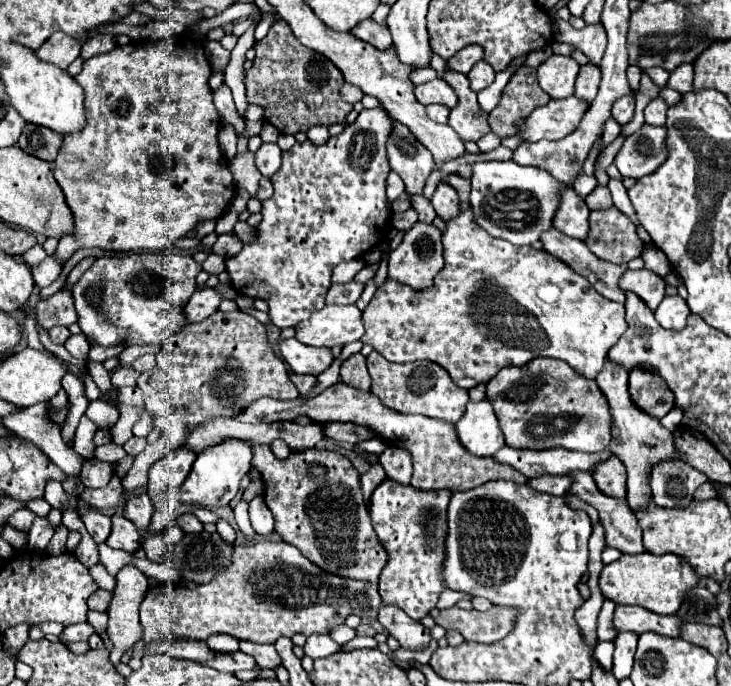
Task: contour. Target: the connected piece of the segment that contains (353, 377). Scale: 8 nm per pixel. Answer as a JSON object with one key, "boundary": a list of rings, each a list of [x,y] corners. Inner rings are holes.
{"boundary":[[[361,353],[351,355],[343,365],[341,365],[341,381],[347,385],[353,385],[361,391],[371,389],[371,377],[367,373],[367,363]]]}

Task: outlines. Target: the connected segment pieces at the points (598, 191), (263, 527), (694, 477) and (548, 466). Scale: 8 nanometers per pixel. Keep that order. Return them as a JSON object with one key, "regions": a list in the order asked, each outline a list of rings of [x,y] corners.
{"regions":[[[[601,185],[595,187],[595,191],[591,191],[591,193],[585,197],[585,203],[587,203],[587,207],[589,207],[591,211],[595,211],[595,209],[607,209],[607,207],[613,205],[609,189],[607,189],[607,187],[601,187]]],[[[255,497],[249,503],[249,519],[251,519],[253,529],[259,535],[267,537],[273,531],[273,515],[271,515],[271,509],[267,507],[267,503],[265,503],[263,497]]],[[[683,461],[659,463],[651,475],[653,503],[665,509],[685,509],[691,505],[695,489],[705,481],[703,473]]],[[[505,447],[501,453],[495,453],[493,459],[505,463],[527,479],[539,475],[569,475],[573,471],[593,471],[595,465],[607,461],[613,455],[611,451],[601,453],[581,453],[581,451],[567,451],[567,449],[549,449],[549,451],[519,451]]]]}

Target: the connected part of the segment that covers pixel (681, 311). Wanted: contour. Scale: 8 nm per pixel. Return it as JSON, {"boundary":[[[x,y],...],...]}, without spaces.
{"boundary":[[[673,295],[673,297],[665,297],[659,303],[659,307],[655,311],[655,319],[665,329],[683,329],[689,313],[691,311],[689,311],[687,303],[679,295]]]}

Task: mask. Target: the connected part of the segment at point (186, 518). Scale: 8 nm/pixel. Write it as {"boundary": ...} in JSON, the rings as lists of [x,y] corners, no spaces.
{"boundary":[[[187,513],[183,517],[177,519],[177,525],[185,531],[185,533],[201,533],[203,531],[203,523],[193,515],[193,513]]]}

